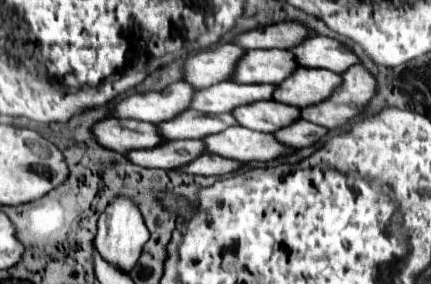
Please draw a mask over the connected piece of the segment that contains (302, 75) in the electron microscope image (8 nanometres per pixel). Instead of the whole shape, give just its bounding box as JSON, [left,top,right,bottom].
[275,67,341,107]

